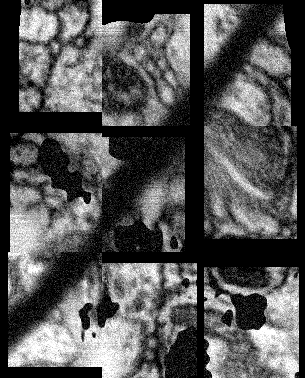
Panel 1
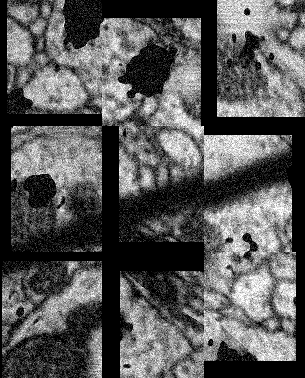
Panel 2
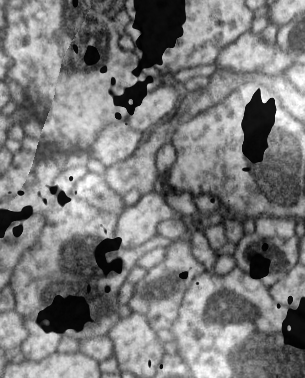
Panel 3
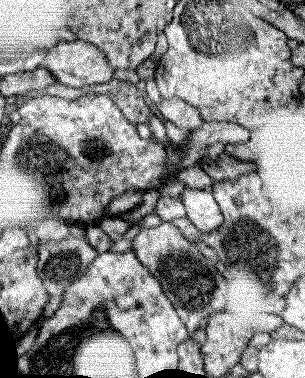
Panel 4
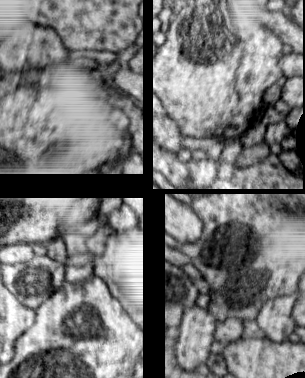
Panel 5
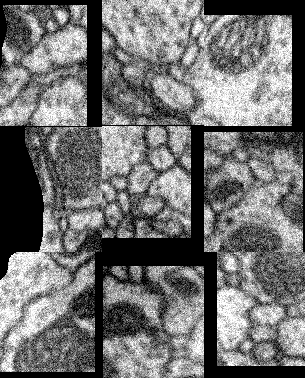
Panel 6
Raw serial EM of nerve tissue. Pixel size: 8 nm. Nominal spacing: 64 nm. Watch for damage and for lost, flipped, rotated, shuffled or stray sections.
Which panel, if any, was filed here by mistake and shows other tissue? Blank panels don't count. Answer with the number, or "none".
none

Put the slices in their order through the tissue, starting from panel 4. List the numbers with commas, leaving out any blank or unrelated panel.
4, 2, 5, 3, 6, 1

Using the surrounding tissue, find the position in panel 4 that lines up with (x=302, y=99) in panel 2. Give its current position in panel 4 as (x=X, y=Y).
(x=290, y=46)

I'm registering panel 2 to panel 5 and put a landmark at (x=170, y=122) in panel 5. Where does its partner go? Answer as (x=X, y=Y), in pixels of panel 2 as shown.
(x=201, y=162)

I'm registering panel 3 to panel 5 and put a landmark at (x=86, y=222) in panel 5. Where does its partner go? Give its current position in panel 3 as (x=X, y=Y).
(x=199, y=221)

